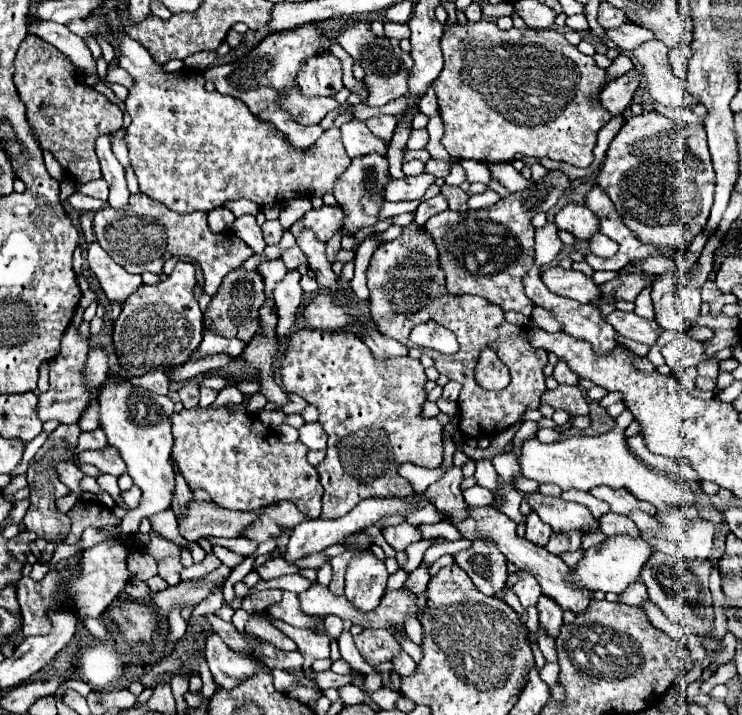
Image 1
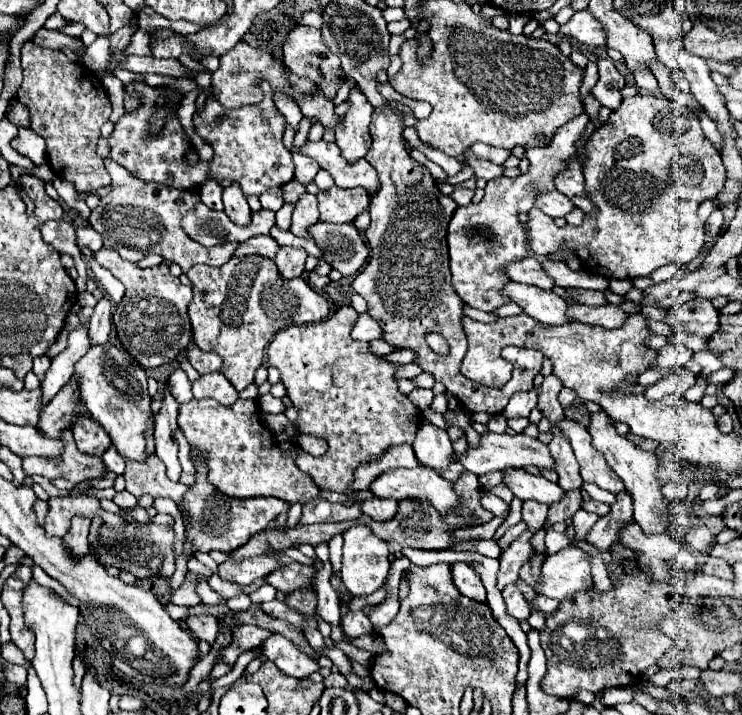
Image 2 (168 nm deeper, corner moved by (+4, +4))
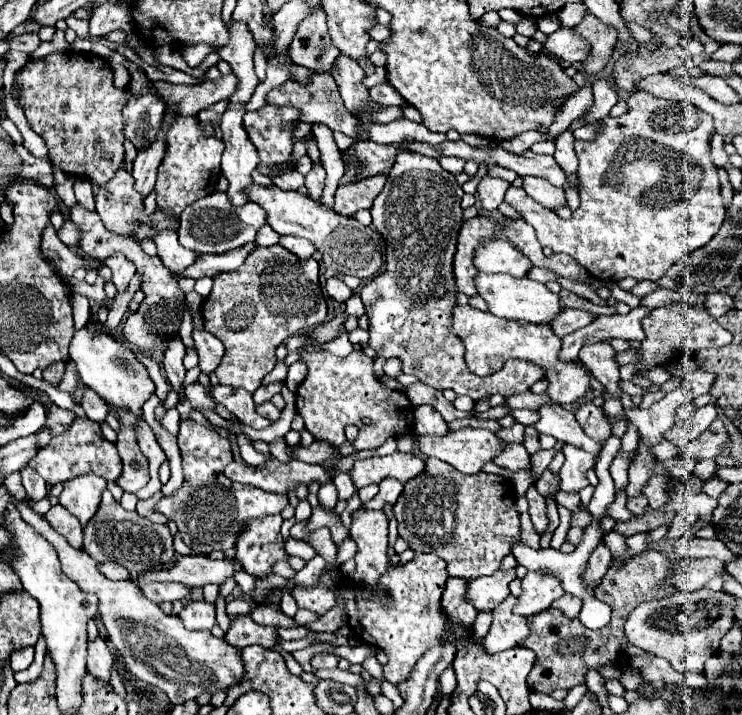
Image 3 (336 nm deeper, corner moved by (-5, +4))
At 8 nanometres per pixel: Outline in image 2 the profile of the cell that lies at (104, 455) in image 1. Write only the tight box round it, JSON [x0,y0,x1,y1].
[72,414,112,456]

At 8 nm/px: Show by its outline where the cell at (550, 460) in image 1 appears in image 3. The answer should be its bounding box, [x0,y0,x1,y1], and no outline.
[419,428,507,474]

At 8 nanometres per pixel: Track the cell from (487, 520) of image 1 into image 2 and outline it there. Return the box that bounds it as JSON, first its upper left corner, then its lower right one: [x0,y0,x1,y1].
[370,468,462,526]

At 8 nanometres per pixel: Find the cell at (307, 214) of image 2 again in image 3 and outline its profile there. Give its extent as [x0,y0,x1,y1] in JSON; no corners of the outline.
[305,164,325,202]

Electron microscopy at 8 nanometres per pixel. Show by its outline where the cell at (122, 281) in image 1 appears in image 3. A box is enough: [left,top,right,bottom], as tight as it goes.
[59,220,81,248]

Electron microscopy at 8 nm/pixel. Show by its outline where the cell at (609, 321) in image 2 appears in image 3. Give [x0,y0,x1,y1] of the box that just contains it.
[553,308,595,338]

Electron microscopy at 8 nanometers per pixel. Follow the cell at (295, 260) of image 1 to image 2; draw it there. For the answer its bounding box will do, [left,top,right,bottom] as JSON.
[234,236,278,258]

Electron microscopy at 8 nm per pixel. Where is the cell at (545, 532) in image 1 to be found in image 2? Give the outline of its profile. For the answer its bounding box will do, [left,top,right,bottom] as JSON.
[496,530,534,592]

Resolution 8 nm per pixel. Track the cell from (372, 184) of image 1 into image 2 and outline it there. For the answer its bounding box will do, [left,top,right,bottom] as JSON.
[336,86,374,162]

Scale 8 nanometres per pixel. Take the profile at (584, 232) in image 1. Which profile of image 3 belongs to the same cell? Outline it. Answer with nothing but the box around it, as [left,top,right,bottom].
[523,176,567,210]

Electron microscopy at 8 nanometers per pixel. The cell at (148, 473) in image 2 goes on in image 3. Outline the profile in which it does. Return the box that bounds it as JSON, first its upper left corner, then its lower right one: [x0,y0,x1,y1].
[115,410,149,494]

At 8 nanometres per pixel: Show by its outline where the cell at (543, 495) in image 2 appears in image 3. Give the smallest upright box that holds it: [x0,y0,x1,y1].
[493,444,531,472]

